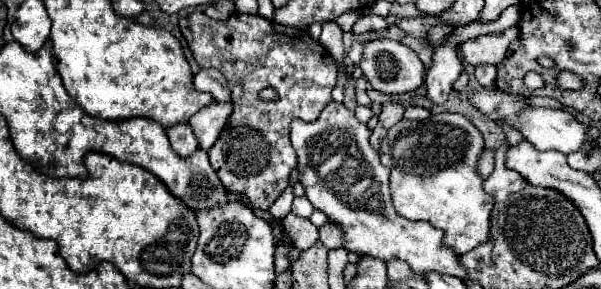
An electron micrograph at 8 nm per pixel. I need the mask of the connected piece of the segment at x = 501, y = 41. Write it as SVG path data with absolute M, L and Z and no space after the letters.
M507 28L503 32L495 34L483 34L471 40L465 40L459 44L459 52L465 58L465 62L477 66L477 64L499 64L505 60L505 52L513 40L519 38L519 28Z

